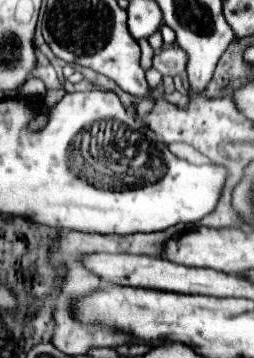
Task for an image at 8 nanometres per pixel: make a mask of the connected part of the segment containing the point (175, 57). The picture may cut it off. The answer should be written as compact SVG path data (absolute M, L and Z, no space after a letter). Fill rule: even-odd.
M177 46L163 48L159 54L155 54L153 68L159 70L163 76L165 74L177 76L179 72L185 70L185 52L181 52L181 48L177 48Z

